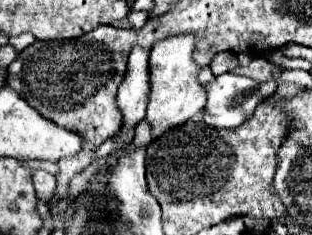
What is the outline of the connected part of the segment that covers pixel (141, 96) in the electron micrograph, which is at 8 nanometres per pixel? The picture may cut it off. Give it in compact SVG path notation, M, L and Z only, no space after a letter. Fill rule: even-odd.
M135 46L129 54L129 64L123 76L123 82L117 88L117 108L123 114L123 126L119 134L127 134L129 128L139 124L145 118L149 82L147 82L147 64L149 50Z

